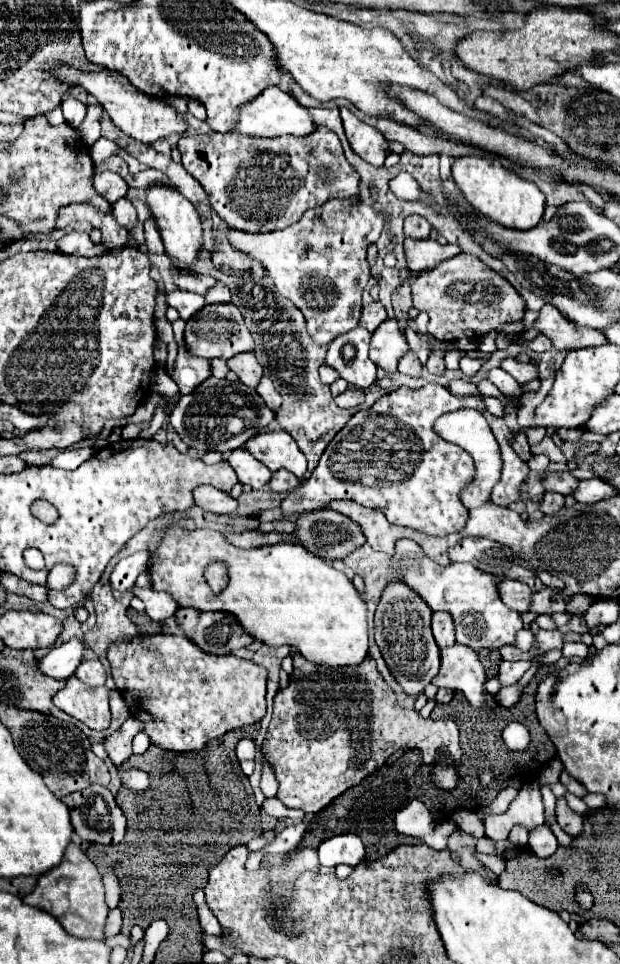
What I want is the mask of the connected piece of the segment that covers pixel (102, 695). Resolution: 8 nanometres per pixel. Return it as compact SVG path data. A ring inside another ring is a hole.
M72 676L56 696L54 704L92 730L106 730L110 726L110 690L106 686L90 688Z

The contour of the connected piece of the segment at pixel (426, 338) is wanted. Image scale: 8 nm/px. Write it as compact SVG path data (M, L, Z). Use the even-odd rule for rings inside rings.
M406 326L404 336L406 336L406 340L408 340L408 346L418 354L418 360L420 360L422 364L426 364L426 360L428 360L428 356L430 356L430 346L432 346L430 334L426 334L426 332L422 334L422 332L416 332L416 330L412 330L410 326Z

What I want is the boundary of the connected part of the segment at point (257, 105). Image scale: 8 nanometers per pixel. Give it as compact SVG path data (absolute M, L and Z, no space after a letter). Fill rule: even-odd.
M270 86L260 96L242 104L242 108L238 108L238 120L234 122L232 132L242 134L242 136L256 136L256 138L276 138L276 136L286 136L286 134L306 136L314 128L316 124L312 122L304 106L300 106L288 92L282 92L278 86Z

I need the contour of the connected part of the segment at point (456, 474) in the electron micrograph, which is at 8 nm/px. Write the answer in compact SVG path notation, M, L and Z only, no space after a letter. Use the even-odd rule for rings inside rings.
M430 382L418 390L400 386L376 400L372 408L358 410L328 444L312 476L282 500L282 514L288 516L304 510L322 510L334 500L352 500L382 510L388 522L396 526L408 526L430 536L458 532L466 524L466 506L460 500L460 492L472 484L476 468L466 450L440 440L434 432L434 420L460 408L482 412L500 444L504 466L502 478L492 490L492 502L498 506L518 502L522 496L520 486L528 476L528 466L520 460L510 442L524 430L510 430L506 424L506 412L502 416L490 414L482 396L454 396L446 386Z

